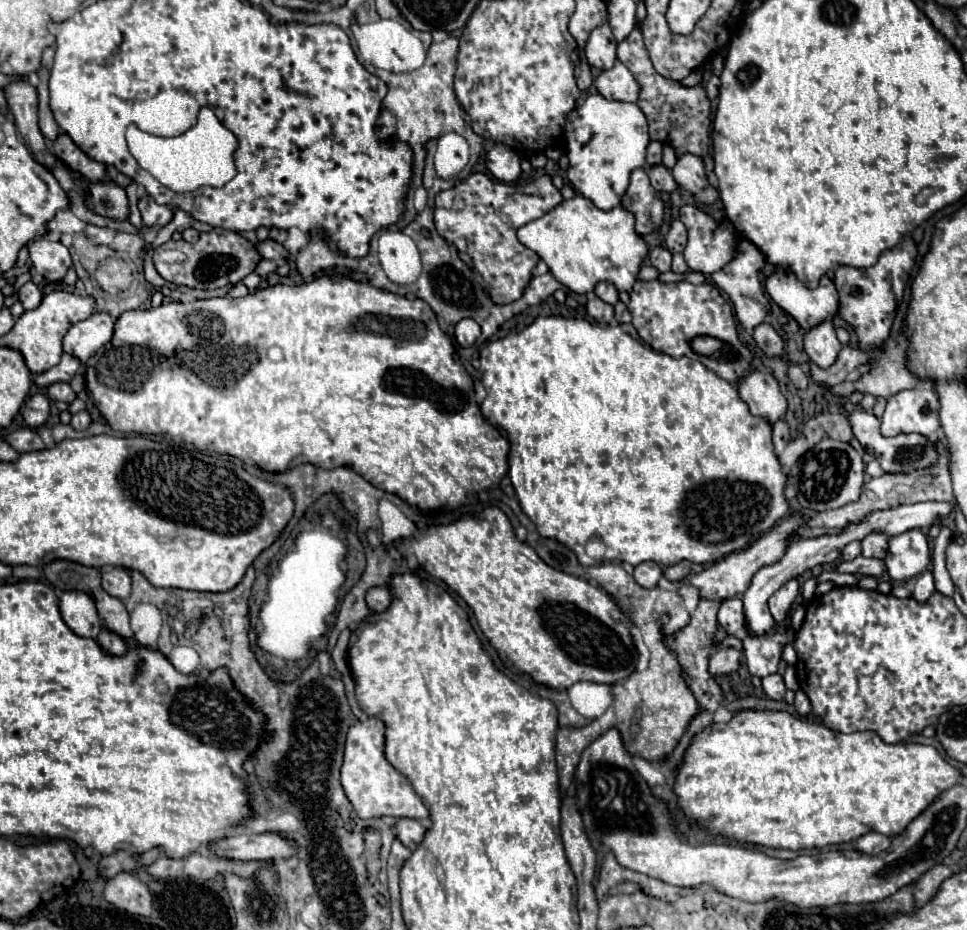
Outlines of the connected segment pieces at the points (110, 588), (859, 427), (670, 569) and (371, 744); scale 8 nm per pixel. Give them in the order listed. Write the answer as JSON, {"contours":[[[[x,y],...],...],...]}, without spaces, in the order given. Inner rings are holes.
{"contours":[[[[112,568],[102,574],[102,588],[120,600],[126,600],[130,596],[130,574],[124,568]]],[[[856,410],[850,414],[850,424],[854,430],[856,440],[862,444],[862,448],[872,454],[884,472],[888,474],[906,474],[906,472],[914,472],[914,470],[926,470],[930,466],[934,466],[934,462],[938,460],[938,452],[934,442],[930,442],[924,436],[918,434],[898,434],[894,438],[884,438],[880,434],[880,420],[874,414],[868,414],[864,410]]],[[[678,562],[678,564],[674,564],[674,566],[666,566],[664,568],[664,576],[668,578],[668,580],[684,580],[688,574],[692,574],[694,570],[692,570],[692,564],[690,562]]],[[[368,718],[350,728],[342,764],[342,786],[360,818],[416,818],[428,820],[430,812],[414,792],[406,776],[402,776],[384,756],[384,722],[380,718]]]]}

